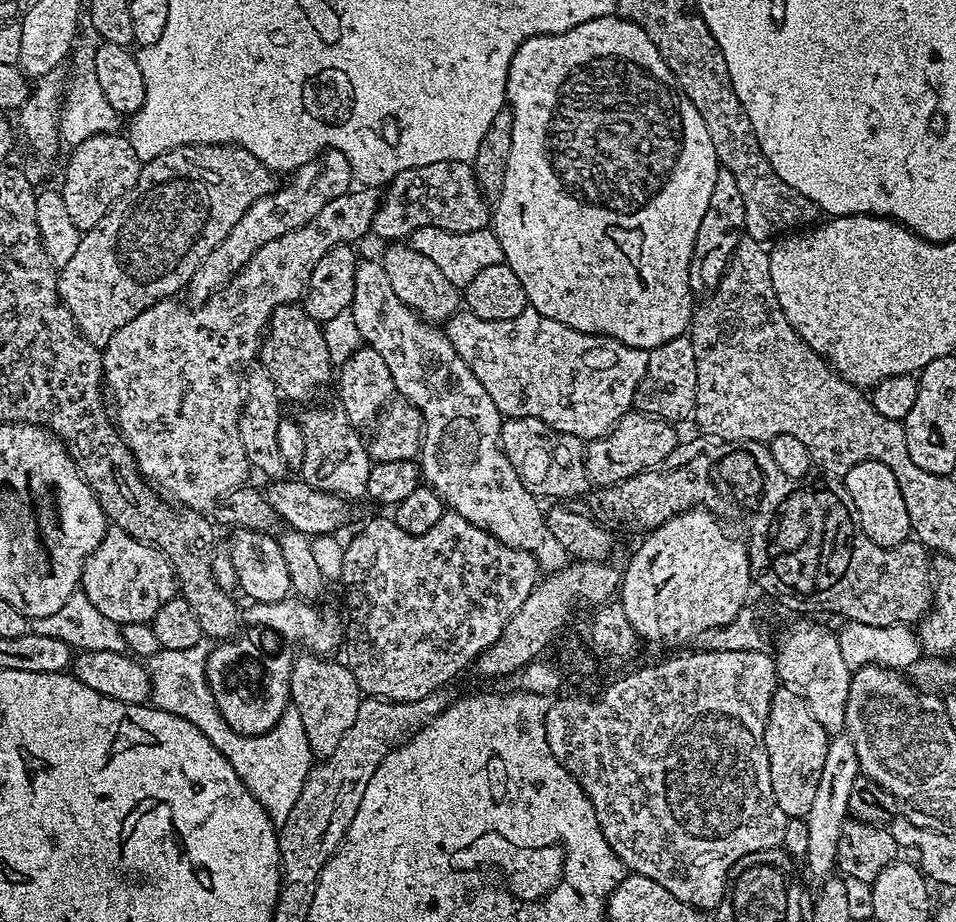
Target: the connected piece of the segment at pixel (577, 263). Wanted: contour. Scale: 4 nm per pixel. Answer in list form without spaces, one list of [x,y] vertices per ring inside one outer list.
[[[613,14],[606,18],[594,18],[553,36],[535,36],[514,54],[508,67],[507,107],[512,113],[512,137],[510,158],[506,162],[504,181],[494,200],[490,224],[502,246],[503,263],[518,274],[522,290],[526,290],[528,303],[538,314],[562,322],[579,332],[608,336],[631,348],[651,350],[678,338],[689,331],[694,311],[694,293],[690,286],[690,258],[694,250],[694,238],[698,238],[698,226],[710,206],[710,193],[714,190],[714,178],[720,173],[721,164],[716,159],[714,142],[710,142],[710,130],[702,122],[702,114],[694,110],[694,102],[686,98],[676,85],[670,66],[658,54],[658,46],[650,42],[646,30],[632,20]]]

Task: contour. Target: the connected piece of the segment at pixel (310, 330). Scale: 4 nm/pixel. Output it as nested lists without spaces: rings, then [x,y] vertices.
[[[299,303],[283,304],[273,310],[268,318],[266,335],[258,353],[259,363],[274,378],[276,388],[285,401],[297,400],[307,405],[324,387],[334,380],[334,365],[323,338],[321,321],[310,318],[310,314]]]

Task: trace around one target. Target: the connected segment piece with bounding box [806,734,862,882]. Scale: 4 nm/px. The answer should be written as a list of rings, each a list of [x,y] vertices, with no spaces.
[[[846,734],[829,739],[826,750],[826,763],[822,765],[822,778],[818,778],[818,790],[814,794],[814,803],[806,817],[809,828],[809,850],[806,857],[808,872],[816,882],[833,875],[838,854],[838,838],[842,834],[845,821],[850,813],[850,789],[861,775],[858,754],[854,750],[854,742]]]

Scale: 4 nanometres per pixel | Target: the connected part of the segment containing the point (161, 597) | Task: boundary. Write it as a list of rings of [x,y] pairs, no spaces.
[[[112,526],[86,558],[79,587],[110,622],[123,626],[130,622],[146,624],[152,621],[154,614],[177,595],[178,581],[171,562],[157,548],[138,542],[130,538],[126,530]]]

